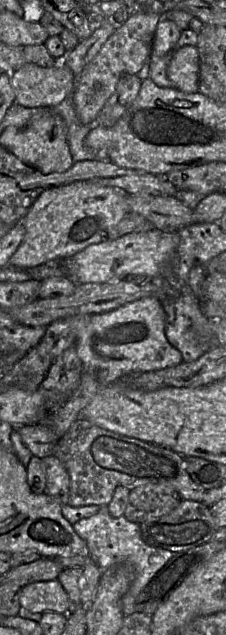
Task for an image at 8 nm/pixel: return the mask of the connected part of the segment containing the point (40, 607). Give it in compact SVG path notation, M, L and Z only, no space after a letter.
M55 579L23 586L19 592L19 603L32 613L57 612L67 615L69 599L61 583Z

